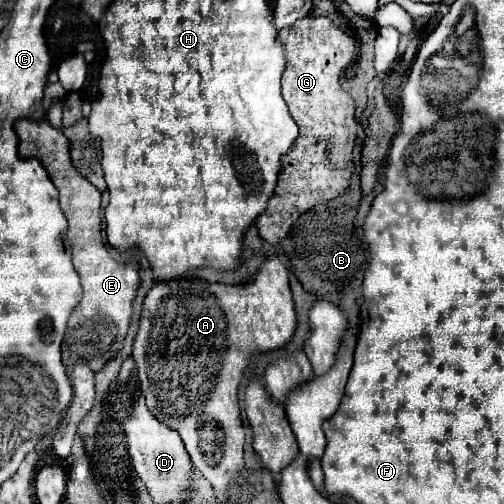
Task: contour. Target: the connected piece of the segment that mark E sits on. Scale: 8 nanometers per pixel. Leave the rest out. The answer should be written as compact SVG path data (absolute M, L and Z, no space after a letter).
M20 121L16 129L20 157L36 157L48 171L52 183L60 191L60 207L68 219L68 239L72 243L72 263L82 279L84 297L74 309L64 337L62 359L66 367L74 363L86 363L94 373L102 371L106 361L114 359L128 335L132 319L132 303L140 285L136 259L120 263L112 257L102 241L102 219L100 219L100 191L84 179L70 163L70 143L56 131L48 121Z

